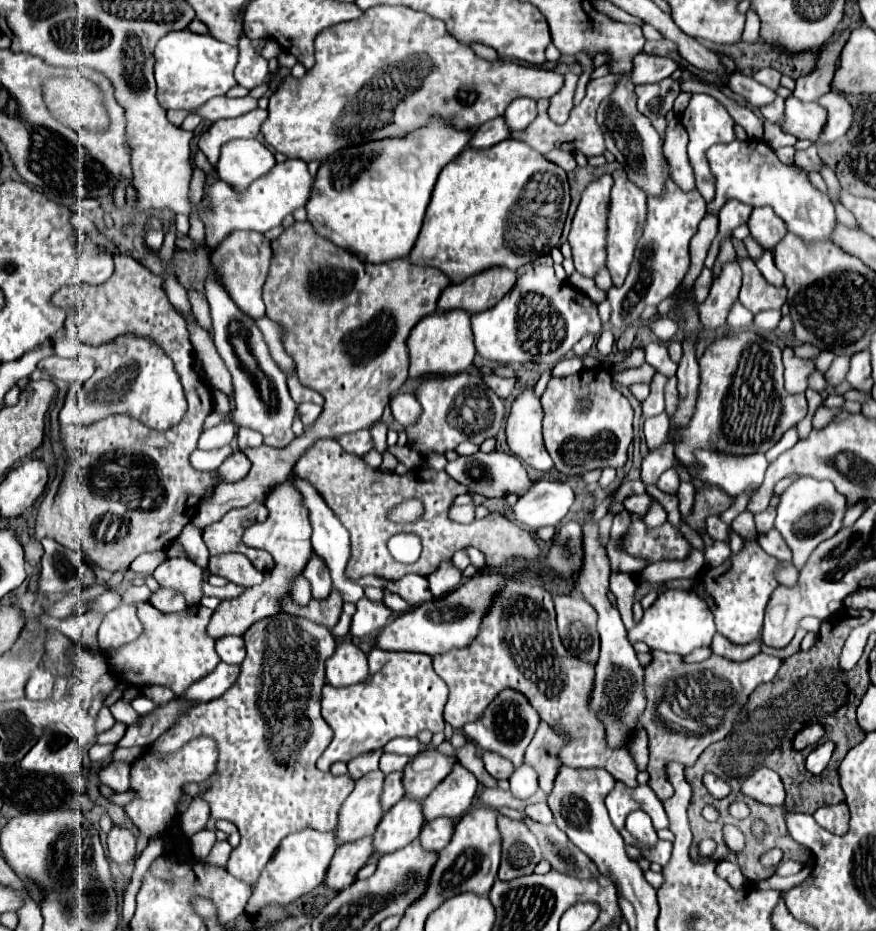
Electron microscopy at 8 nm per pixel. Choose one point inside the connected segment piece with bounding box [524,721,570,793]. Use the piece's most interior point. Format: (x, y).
(542, 753)

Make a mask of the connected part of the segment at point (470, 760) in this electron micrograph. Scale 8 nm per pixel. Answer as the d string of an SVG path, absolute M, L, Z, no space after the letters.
M472 741L464 743L462 747L458 747L458 749L456 749L456 757L458 757L458 761L460 761L468 771L472 771L472 773L478 777L478 781L480 781L484 787L496 787L496 779L486 773L484 765L482 765L482 759L478 757L476 745L474 745Z

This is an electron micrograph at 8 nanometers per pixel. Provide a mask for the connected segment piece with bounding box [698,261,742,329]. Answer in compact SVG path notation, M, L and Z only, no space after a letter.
M730 261L722 267L720 277L712 283L708 299L698 307L700 321L706 329L726 327L728 313L738 299L738 291L742 285L742 271L736 261Z

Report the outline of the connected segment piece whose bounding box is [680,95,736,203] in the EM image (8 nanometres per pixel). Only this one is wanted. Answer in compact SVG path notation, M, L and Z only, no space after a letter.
M692 95L686 111L680 115L680 123L684 125L684 129L688 131L688 157L690 163L694 167L696 173L696 189L698 193L704 197L704 201L712 201L716 187L714 187L714 177L710 173L710 165L706 161L706 149L710 149L710 145L714 143L730 143L736 139L734 133L734 119L728 115L728 111L712 97L712 95Z

